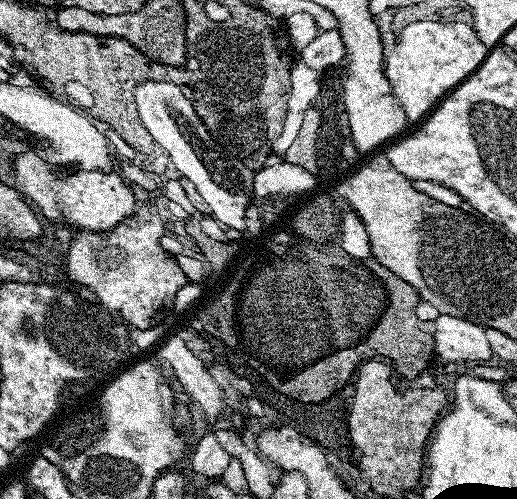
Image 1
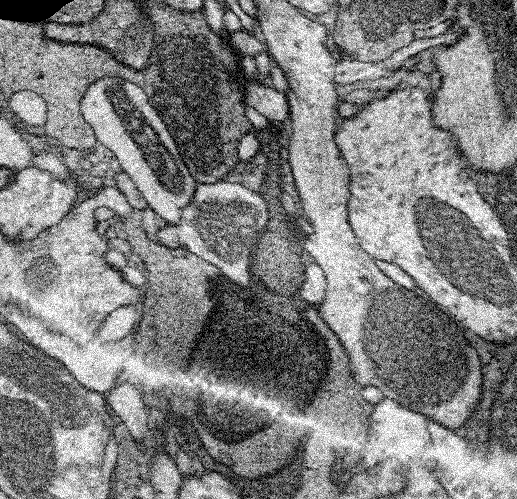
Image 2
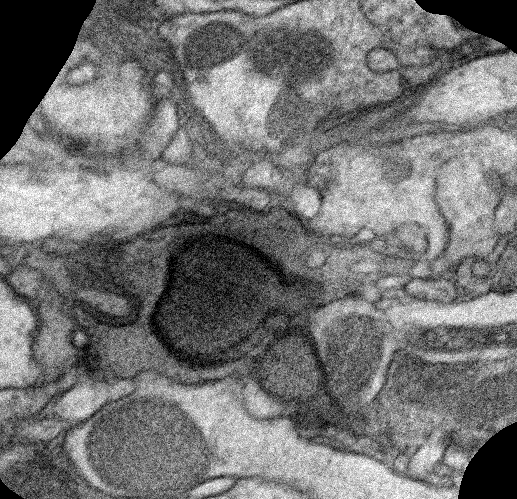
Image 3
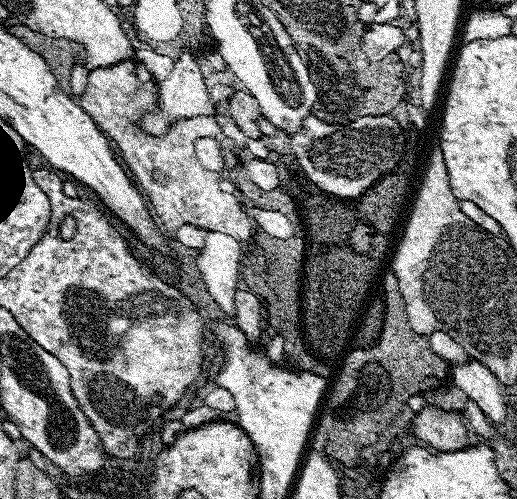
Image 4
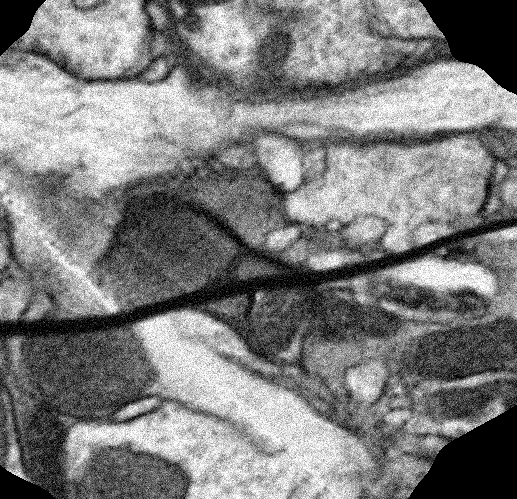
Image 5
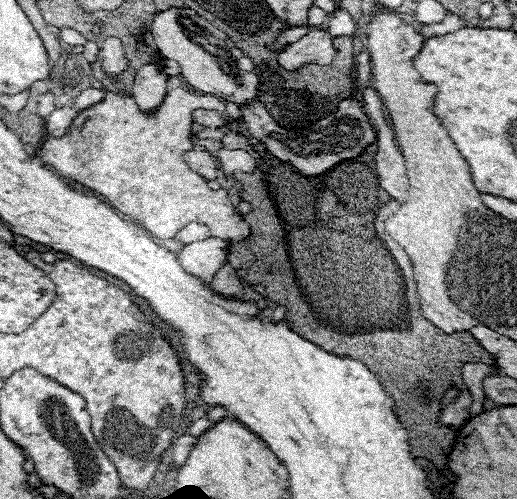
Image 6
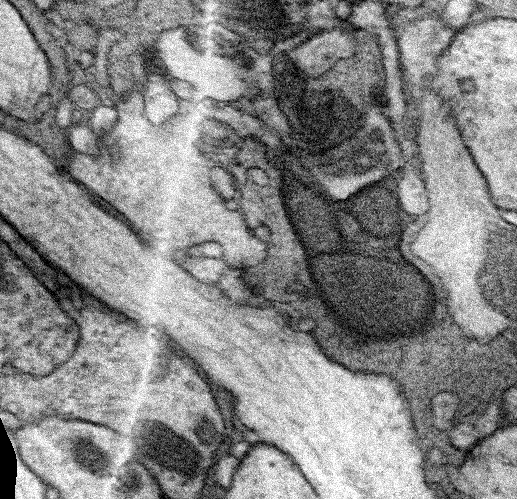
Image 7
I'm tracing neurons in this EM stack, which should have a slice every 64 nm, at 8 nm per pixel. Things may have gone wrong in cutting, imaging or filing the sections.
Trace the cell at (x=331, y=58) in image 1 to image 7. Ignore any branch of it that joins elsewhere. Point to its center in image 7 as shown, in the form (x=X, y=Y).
(x=316, y=56)

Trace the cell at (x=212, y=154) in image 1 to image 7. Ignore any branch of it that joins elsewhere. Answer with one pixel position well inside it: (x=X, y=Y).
(x=223, y=69)

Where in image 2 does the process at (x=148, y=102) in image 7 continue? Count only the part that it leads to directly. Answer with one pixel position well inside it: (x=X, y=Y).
(x=35, y=200)

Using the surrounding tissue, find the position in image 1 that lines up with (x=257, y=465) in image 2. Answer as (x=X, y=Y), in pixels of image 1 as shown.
(x=321, y=394)

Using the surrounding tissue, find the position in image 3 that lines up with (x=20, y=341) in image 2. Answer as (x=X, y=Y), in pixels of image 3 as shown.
(x=364, y=107)

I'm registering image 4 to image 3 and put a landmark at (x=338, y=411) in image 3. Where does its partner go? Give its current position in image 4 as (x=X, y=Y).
(x=402, y=146)

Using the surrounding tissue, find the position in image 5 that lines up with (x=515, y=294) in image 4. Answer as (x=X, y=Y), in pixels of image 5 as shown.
(x=57, y=390)

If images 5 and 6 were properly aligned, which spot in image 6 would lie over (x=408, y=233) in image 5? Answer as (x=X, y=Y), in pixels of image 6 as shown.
(x=166, y=136)

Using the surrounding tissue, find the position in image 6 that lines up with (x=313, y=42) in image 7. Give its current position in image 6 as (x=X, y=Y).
(x=293, y=49)

